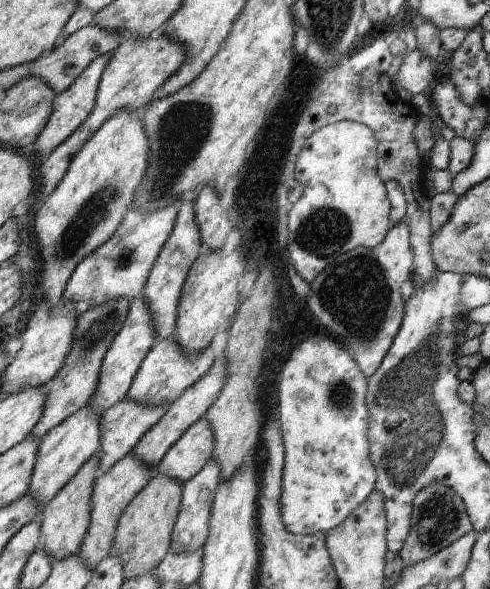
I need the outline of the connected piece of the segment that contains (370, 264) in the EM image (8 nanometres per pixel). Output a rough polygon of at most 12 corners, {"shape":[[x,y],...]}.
{"shape":[[400,220],[332,259],[308,310],[366,378],[400,330],[412,275]]}

